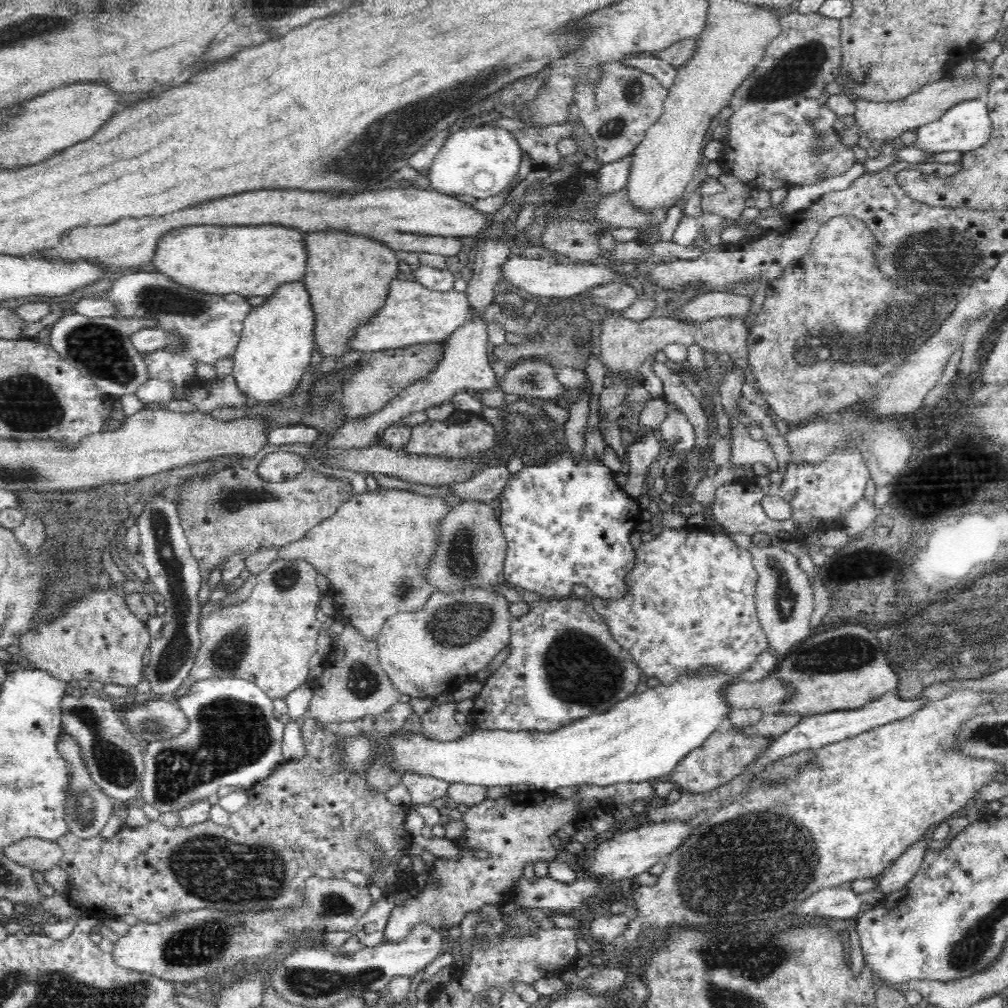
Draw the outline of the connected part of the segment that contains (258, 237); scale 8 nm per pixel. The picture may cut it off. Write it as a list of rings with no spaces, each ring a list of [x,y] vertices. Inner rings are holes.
[[[200,225],[180,227],[167,232],[158,240],[156,252],[149,259],[156,266],[158,274],[166,275],[179,287],[210,295],[242,295],[270,297],[280,285],[294,280],[303,280],[306,262],[306,247],[302,242],[303,232],[296,228],[278,225],[242,225],[223,227]]]

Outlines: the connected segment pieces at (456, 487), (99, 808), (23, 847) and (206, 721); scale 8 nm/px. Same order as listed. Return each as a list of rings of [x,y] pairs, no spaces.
[[[490,463],[488,468],[479,472],[472,480],[462,481],[462,484],[448,484],[445,487],[455,497],[491,503],[502,496],[510,477],[506,464]]]
[[[62,733],[56,741],[56,748],[60,756],[68,763],[68,767],[70,767],[69,787],[67,788],[67,797],[64,805],[64,820],[68,825],[69,831],[81,839],[89,839],[100,835],[102,828],[108,822],[108,818],[114,812],[113,804],[115,800],[106,795],[100,789],[100,786],[96,784],[96,781],[92,779],[92,774],[90,774],[88,768],[83,764],[82,757],[80,757],[80,745],[76,743],[74,738]]]
[[[42,838],[22,839],[5,846],[2,851],[11,861],[43,873],[58,866],[63,856],[58,841],[50,842]]]
[[[237,678],[199,680],[176,703],[187,716],[189,726],[180,735],[147,745],[142,788],[136,801],[139,804],[147,802],[159,812],[180,810],[207,800],[222,786],[250,787],[272,775],[278,764],[286,761],[282,755],[285,724],[273,716],[273,700],[257,684]]]

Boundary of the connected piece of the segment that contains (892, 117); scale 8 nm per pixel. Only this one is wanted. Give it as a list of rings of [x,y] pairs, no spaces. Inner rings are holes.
[[[974,57],[973,64],[976,64],[976,76],[972,76],[972,78],[947,77],[944,80],[938,80],[937,83],[928,84],[920,88],[918,92],[914,92],[902,100],[896,100],[896,102],[877,103],[856,99],[856,114],[854,116],[860,126],[860,132],[872,140],[888,140],[890,143],[894,143],[892,138],[898,138],[906,131],[916,132],[918,127],[933,123],[952,106],[956,106],[964,100],[984,99],[989,90],[993,72],[991,66],[984,59]]]

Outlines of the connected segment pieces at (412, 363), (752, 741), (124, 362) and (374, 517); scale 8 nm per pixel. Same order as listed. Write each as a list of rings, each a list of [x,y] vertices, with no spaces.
[[[426,342],[397,349],[386,349],[370,353],[359,371],[356,371],[342,386],[340,413],[348,415],[346,422],[365,418],[371,412],[380,411],[390,399],[396,398],[400,388],[406,388],[426,378],[440,364],[443,357],[440,342]]]
[[[732,727],[726,732],[716,731],[698,748],[680,760],[676,770],[672,770],[674,774],[670,778],[676,786],[690,790],[691,795],[708,795],[709,792],[717,791],[718,788],[740,775],[744,768],[757,759],[772,742],[772,736],[742,733],[737,727]]]
[[[69,310],[50,330],[51,347],[74,368],[82,372],[82,376],[90,376],[96,382],[100,392],[111,399],[123,394],[134,394],[149,378],[143,354],[138,352],[129,336],[141,328],[157,326],[157,320],[151,318],[132,318],[101,316],[90,318]]]
[[[385,490],[354,494],[338,508],[336,514],[314,526],[304,538],[282,547],[263,549],[246,557],[246,569],[250,574],[264,572],[277,560],[306,560],[316,571],[324,574],[340,598],[336,602],[338,615],[344,625],[356,628],[367,640],[375,641],[389,616],[401,612],[420,610],[434,592],[433,585],[422,578],[422,568],[434,558],[438,538],[438,522],[452,510],[452,506],[438,496],[421,496],[412,491]]]

